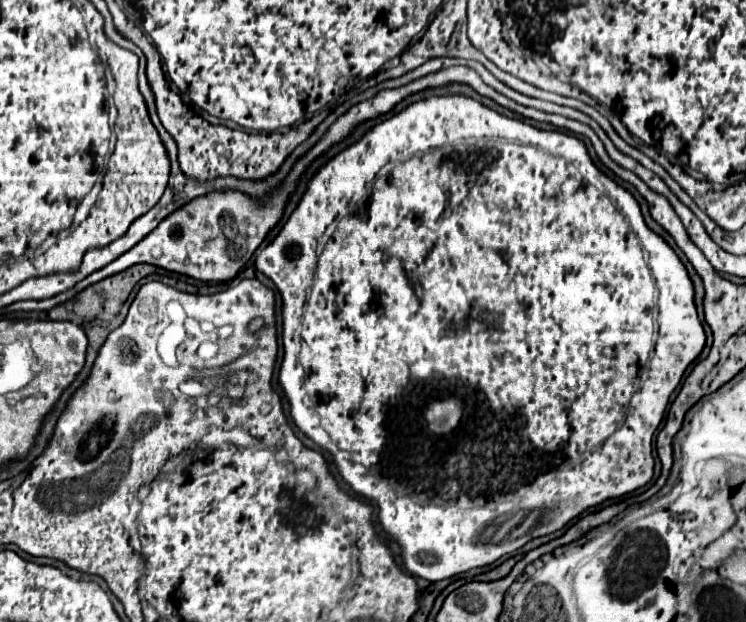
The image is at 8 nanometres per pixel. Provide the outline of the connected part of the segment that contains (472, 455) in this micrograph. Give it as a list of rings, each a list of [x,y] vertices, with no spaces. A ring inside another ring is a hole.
[[[464,94],[432,96],[414,102],[392,118],[376,124],[358,142],[330,158],[310,178],[306,192],[278,236],[258,254],[256,270],[268,276],[282,296],[284,360],[278,372],[278,382],[290,402],[294,424],[320,448],[332,454],[342,480],[356,494],[376,504],[378,522],[400,546],[406,570],[428,582],[438,582],[470,568],[492,564],[500,556],[518,550],[528,540],[560,530],[586,508],[610,498],[620,498],[648,484],[654,470],[652,436],[664,416],[670,394],[682,380],[684,370],[700,356],[706,344],[706,334],[694,304],[694,284],[686,266],[664,238],[646,226],[636,198],[592,162],[584,142],[575,135],[558,130],[538,130],[526,122],[506,118]],[[338,216],[340,220],[334,234],[316,258],[318,238]],[[440,394],[460,394],[464,404],[464,418],[448,436],[432,434],[424,418],[428,404],[438,400]],[[462,476],[470,476],[472,480],[500,478],[498,482],[490,482],[500,484],[500,488],[488,488],[488,492],[482,492],[474,482],[468,486],[470,478]],[[452,484],[458,486],[458,496],[452,496]]]

